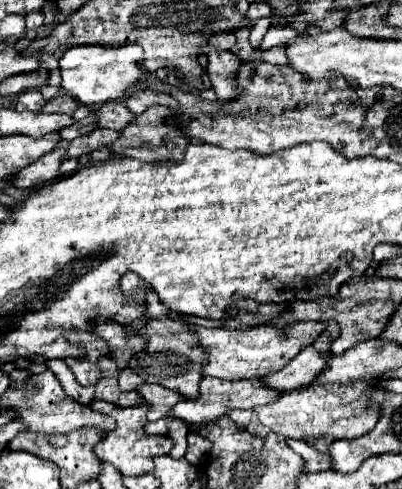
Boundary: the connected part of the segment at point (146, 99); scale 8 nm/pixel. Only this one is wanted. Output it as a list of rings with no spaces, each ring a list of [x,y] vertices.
[[[137,91],[131,97],[127,97],[123,103],[133,115],[141,115],[151,105],[167,105],[171,109],[175,107],[175,99],[167,99],[165,95],[159,95],[157,91]]]

